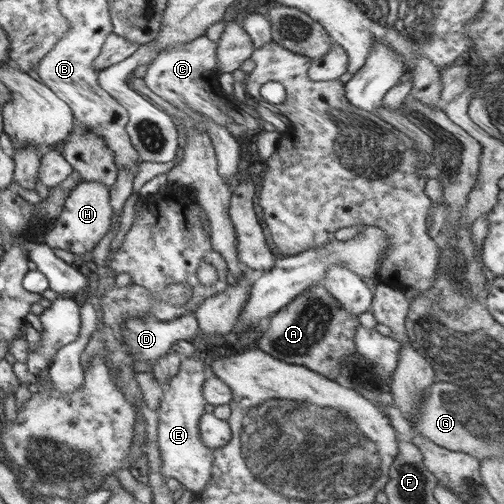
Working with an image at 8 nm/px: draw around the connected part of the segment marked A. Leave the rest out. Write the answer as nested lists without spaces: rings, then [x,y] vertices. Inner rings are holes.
[[[321,283],[308,287],[294,301],[281,308],[263,325],[263,334],[258,346],[268,350],[266,354],[278,358],[282,362],[294,363],[320,372],[328,378],[338,378],[338,364],[345,364],[357,350],[354,342],[356,328],[360,320],[356,313],[350,313],[342,307],[342,303],[330,294]],[[324,366],[324,370],[322,370]]]

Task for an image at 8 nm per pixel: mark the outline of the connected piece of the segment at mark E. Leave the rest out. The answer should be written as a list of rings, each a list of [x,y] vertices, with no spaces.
[[[182,356],[176,376],[163,391],[162,400],[155,408],[158,413],[158,447],[162,455],[162,475],[176,478],[195,496],[204,493],[210,484],[214,449],[206,447],[200,437],[200,416],[205,413],[206,399],[202,386],[206,380],[204,366],[198,357]]]

